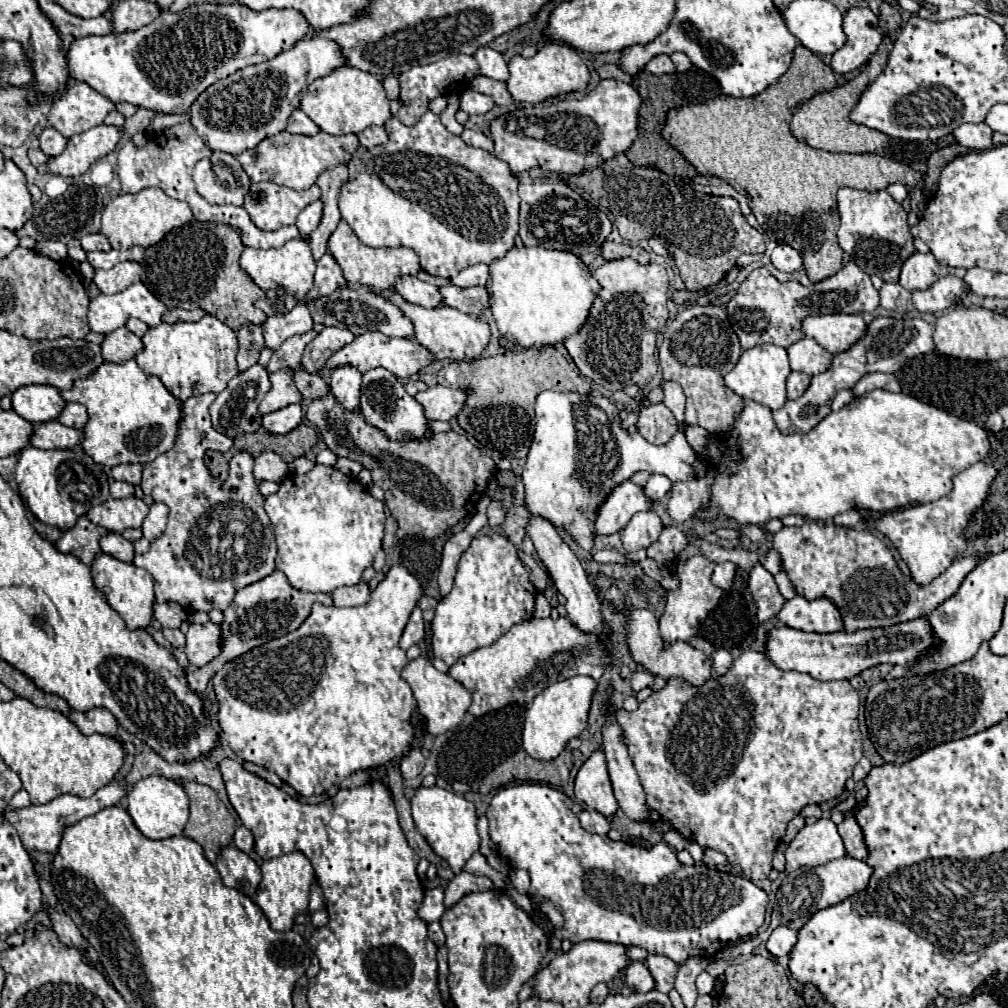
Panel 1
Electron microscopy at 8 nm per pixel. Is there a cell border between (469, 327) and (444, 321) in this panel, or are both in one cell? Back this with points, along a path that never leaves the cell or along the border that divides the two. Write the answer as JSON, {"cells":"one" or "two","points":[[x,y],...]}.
{"cells":"one","points":[[456,327]]}

